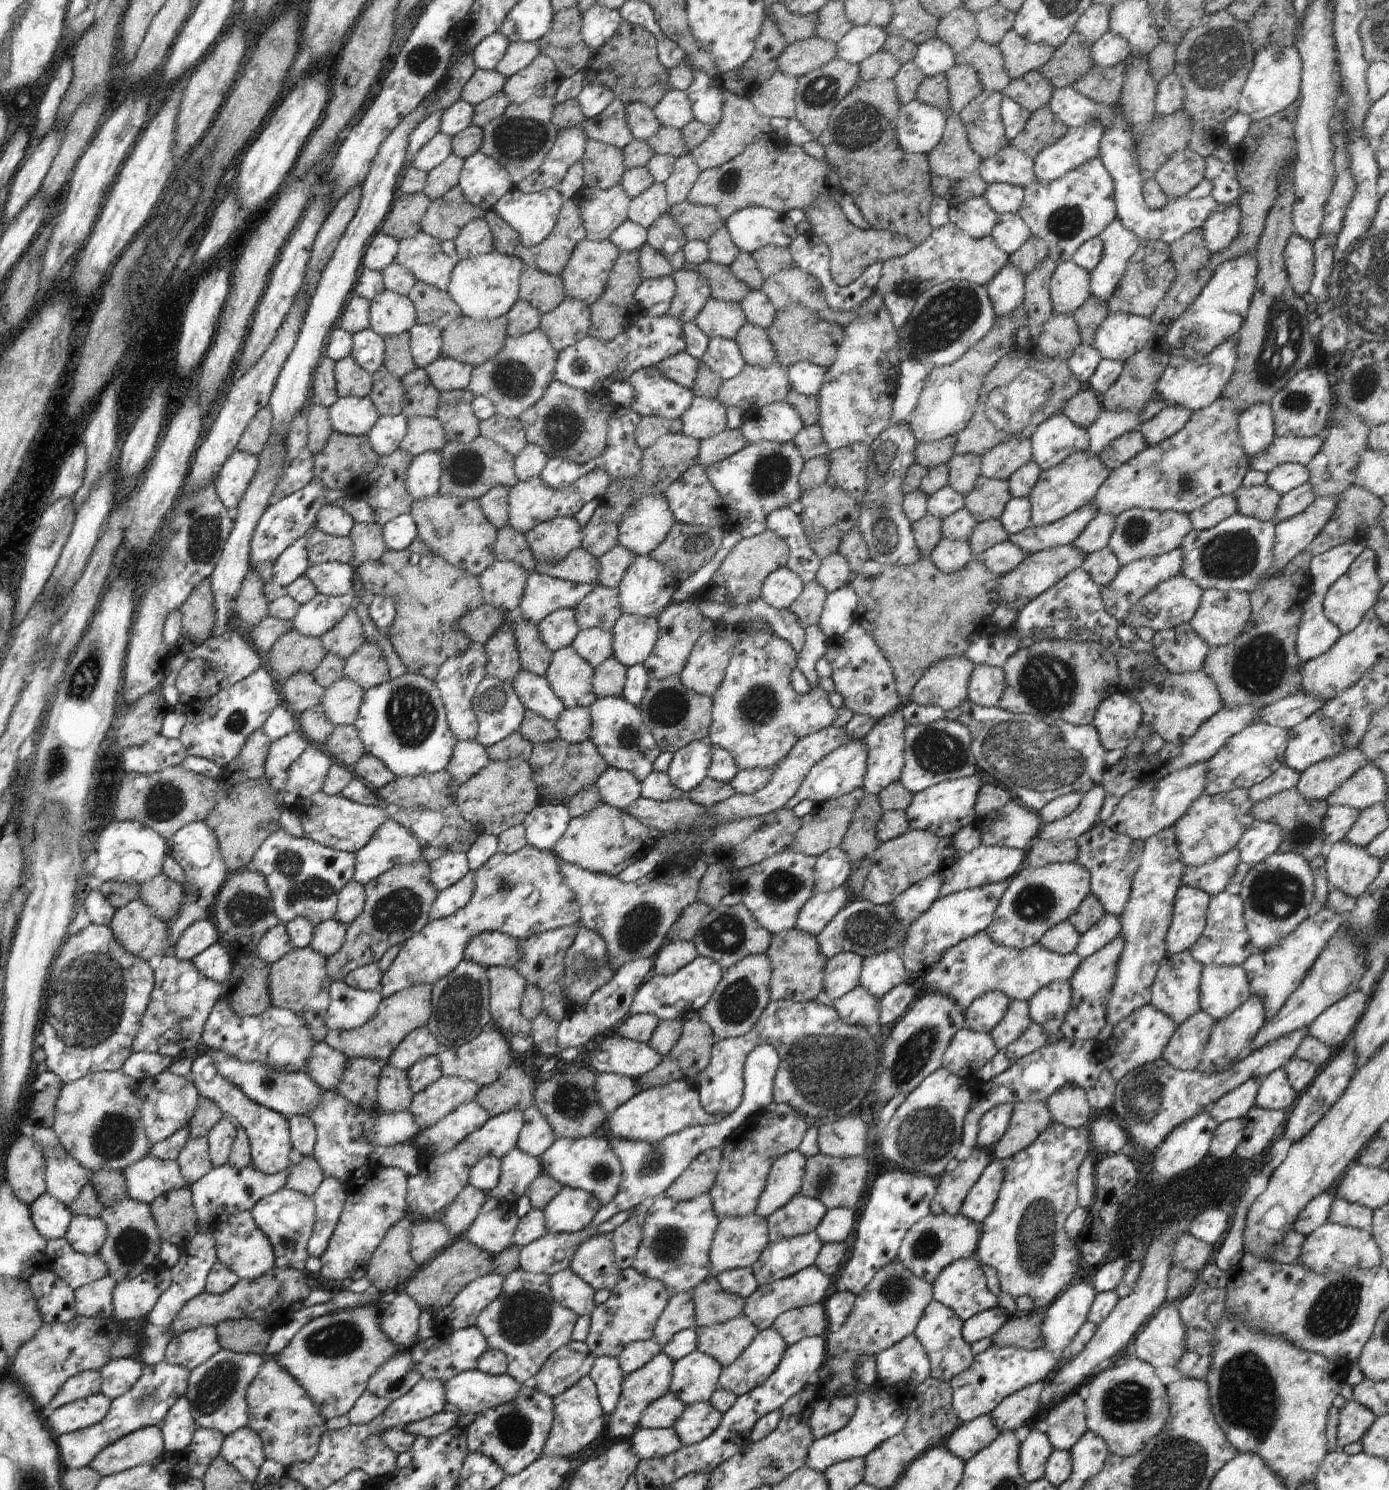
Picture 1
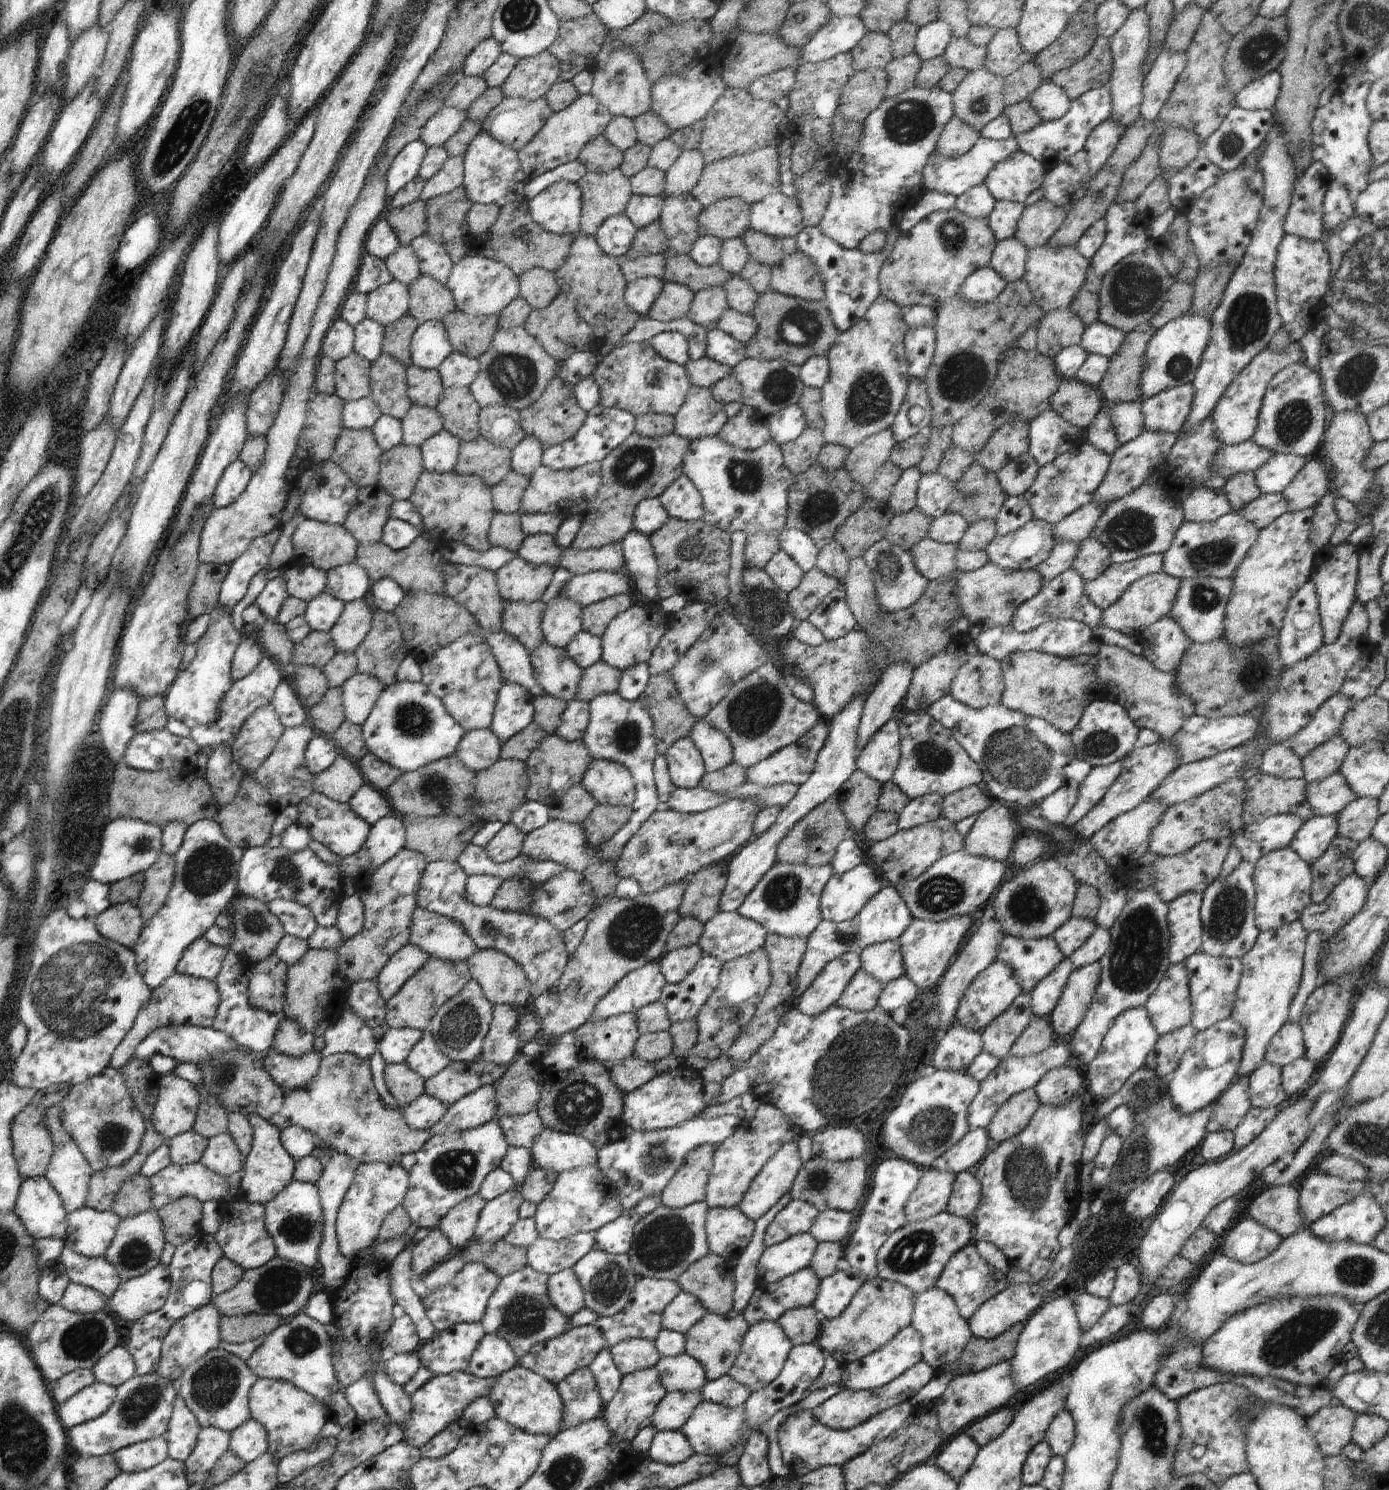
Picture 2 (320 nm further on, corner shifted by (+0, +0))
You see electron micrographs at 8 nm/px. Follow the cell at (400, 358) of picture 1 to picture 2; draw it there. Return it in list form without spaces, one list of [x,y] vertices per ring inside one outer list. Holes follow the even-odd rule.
[[[409,314],[400,320],[387,324],[383,336],[382,352],[398,359],[407,369],[413,364],[410,354],[410,343],[419,322]]]

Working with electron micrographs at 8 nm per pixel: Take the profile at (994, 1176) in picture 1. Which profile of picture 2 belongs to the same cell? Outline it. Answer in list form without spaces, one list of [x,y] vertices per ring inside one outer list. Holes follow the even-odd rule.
[[[973,1171],[959,1172],[953,1182],[953,1192],[950,1193],[946,1212],[959,1217],[971,1219],[973,1212],[981,1201],[981,1184]]]

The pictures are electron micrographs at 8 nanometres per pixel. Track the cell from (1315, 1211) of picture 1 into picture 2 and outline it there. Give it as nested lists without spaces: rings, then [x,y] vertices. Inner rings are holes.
[[[1292,1185],[1270,1186],[1253,1199],[1250,1216],[1283,1239],[1306,1228],[1298,1206],[1299,1190]]]

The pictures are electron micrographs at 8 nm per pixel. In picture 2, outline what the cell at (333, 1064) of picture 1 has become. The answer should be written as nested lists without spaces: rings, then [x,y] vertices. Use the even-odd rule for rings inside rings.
[[[283,1016],[281,1021],[278,1023],[278,1028],[274,1035],[273,1048],[283,1055],[298,1058],[314,1051],[314,1043],[315,1036],[306,1032],[297,1020]]]

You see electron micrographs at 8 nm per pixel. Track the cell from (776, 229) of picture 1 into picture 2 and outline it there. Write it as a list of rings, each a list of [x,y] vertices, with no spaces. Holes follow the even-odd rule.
[[[782,192],[750,205],[749,211],[749,226],[768,236],[792,238],[805,227],[797,198]]]

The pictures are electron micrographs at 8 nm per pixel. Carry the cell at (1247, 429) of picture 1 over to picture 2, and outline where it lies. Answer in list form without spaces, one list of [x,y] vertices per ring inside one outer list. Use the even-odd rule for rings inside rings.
[[[1292,341],[1285,349],[1275,349],[1268,346],[1238,373],[1238,376],[1234,378],[1232,384],[1228,385],[1218,400],[1218,404],[1211,414],[1216,436],[1222,444],[1237,445],[1252,438],[1258,424],[1259,410],[1268,383],[1284,367],[1301,362],[1303,358],[1301,345],[1296,341]]]

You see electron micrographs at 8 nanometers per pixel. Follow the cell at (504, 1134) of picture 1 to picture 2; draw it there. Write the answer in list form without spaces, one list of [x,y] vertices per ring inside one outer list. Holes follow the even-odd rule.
[[[496,1119],[462,1132],[432,1135],[432,1138],[414,1153],[415,1163],[409,1172],[409,1187],[402,1205],[411,1218],[411,1222],[418,1228],[436,1229],[440,1219],[444,1218],[451,1208],[479,1191],[486,1176],[500,1166],[508,1147],[509,1144]]]

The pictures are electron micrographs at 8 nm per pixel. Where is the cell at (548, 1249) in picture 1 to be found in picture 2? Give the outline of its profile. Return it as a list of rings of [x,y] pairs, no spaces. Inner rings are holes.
[[[578,1233],[559,1241],[539,1236],[527,1248],[527,1264],[536,1272],[550,1276],[573,1268],[578,1260],[594,1248],[596,1244],[592,1233]]]

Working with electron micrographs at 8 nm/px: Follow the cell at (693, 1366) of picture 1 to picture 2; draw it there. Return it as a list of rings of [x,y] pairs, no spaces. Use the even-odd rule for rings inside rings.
[[[689,1354],[660,1357],[653,1366],[667,1392],[696,1392],[708,1382],[705,1368]]]

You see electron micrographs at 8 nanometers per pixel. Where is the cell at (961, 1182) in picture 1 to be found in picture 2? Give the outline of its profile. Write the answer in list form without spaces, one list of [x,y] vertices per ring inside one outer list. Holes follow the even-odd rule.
[[[927,1168],[906,1201],[904,1214],[907,1223],[921,1221],[944,1212],[950,1193],[953,1192],[955,1176],[948,1171]]]

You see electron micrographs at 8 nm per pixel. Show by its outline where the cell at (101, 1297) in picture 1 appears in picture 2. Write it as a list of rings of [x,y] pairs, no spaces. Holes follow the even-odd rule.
[[[70,1282],[59,1305],[73,1313],[97,1313],[108,1310],[109,1300],[93,1288]]]

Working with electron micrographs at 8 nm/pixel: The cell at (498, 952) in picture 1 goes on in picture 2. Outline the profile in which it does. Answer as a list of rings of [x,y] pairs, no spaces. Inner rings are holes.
[[[420,907],[411,914],[409,944],[452,962],[467,961],[478,950],[461,924]]]

